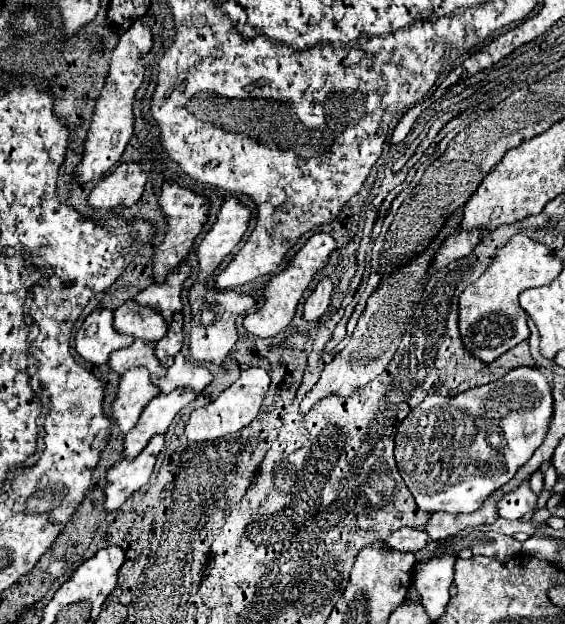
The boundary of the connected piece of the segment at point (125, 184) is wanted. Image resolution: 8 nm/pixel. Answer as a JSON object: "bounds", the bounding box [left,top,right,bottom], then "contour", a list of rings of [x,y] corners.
{"bounds":[89,163,147,209],"contour":[[[121,163],[113,173],[101,179],[89,193],[89,205],[93,209],[131,207],[139,201],[147,175],[137,163]]]}

